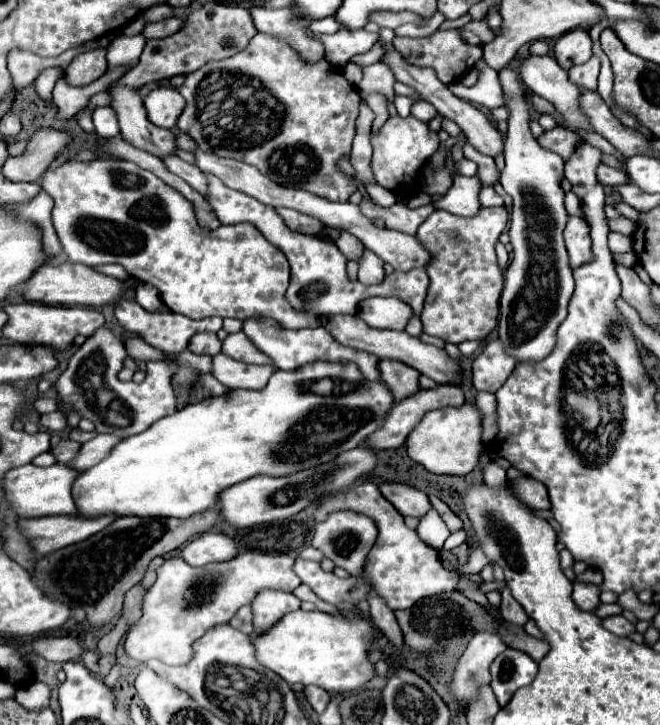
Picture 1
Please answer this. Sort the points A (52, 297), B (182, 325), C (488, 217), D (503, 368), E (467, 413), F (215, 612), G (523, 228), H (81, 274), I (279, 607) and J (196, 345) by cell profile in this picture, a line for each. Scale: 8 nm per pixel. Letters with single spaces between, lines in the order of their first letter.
A H
B
C
D
E
F
G
I
J

